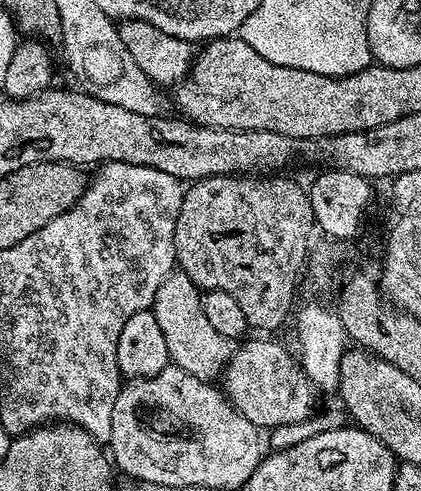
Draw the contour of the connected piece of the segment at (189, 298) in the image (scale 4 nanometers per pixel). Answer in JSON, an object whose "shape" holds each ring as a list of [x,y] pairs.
{"shape":[[[183,271],[171,273],[162,287],[158,287],[158,295],[151,310],[154,319],[158,319],[158,327],[162,327],[163,337],[166,338],[169,362],[182,371],[190,371],[190,375],[198,379],[215,382],[232,358],[234,341],[226,335],[218,335],[218,331],[214,331],[214,326],[206,320],[206,311],[202,311],[201,290],[197,289],[190,275]]]}

